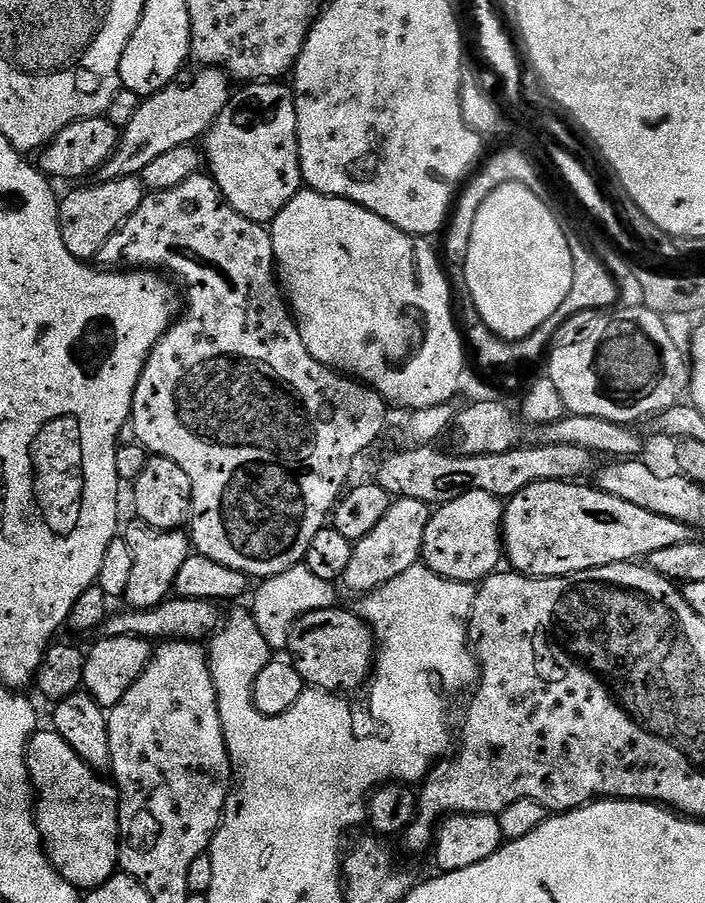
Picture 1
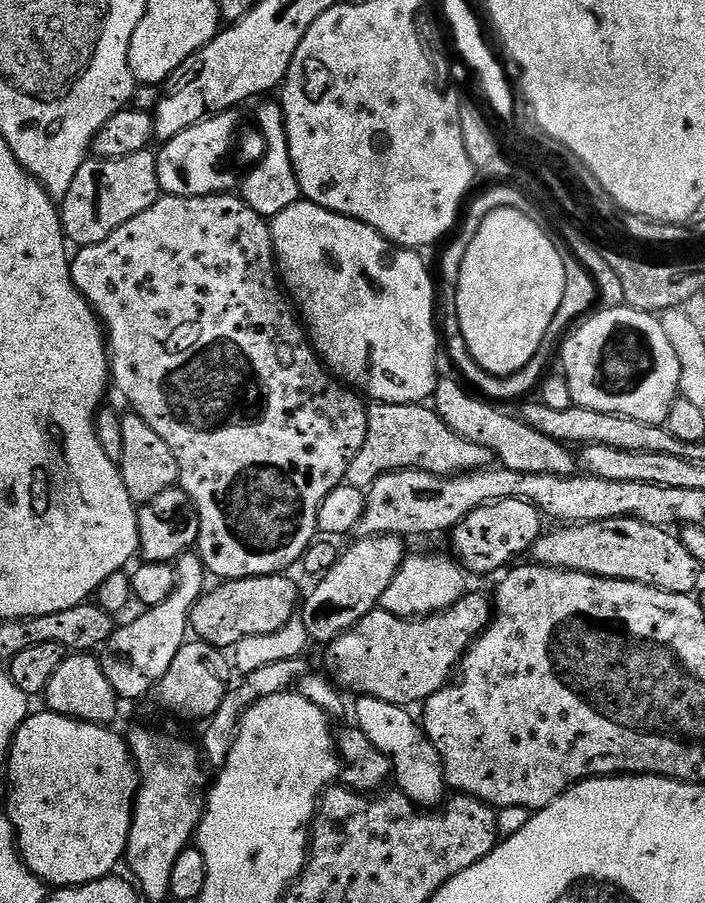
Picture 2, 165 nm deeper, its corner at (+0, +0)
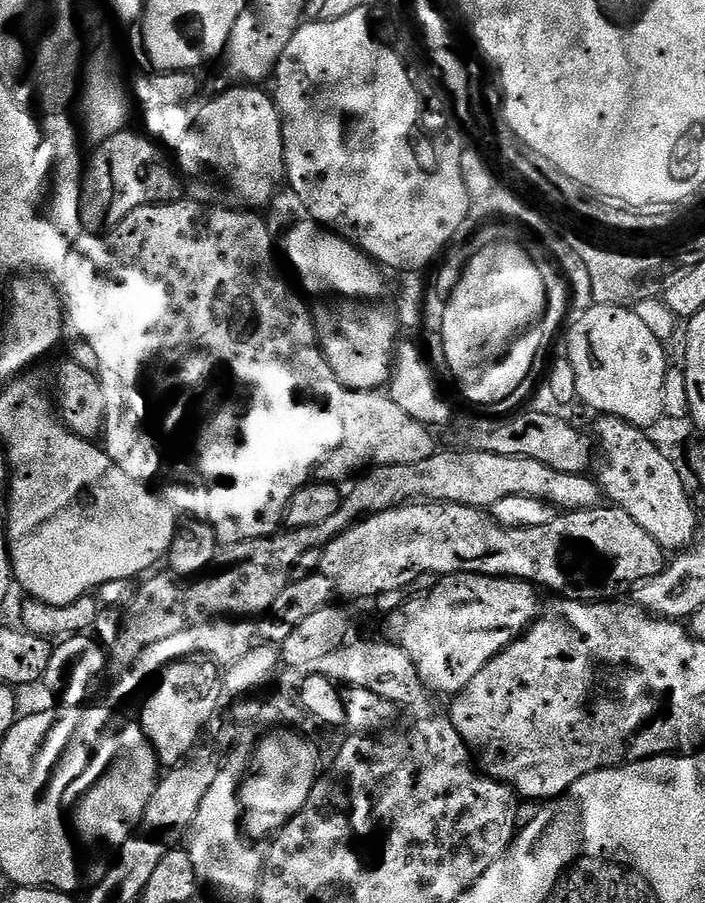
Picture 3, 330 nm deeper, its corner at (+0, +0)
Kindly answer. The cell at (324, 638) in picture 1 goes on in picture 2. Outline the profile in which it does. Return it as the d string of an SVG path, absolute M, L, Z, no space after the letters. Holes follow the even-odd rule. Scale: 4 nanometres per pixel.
M472 591L445 612L413 620L395 616L390 614L387 608L377 606L373 612L366 614L366 618L359 620L355 628L343 632L323 649L324 664L328 667L326 672L331 682L345 693L356 692L357 697L373 696L382 702L403 706L416 703L419 705L438 690L442 690L444 685L453 679L452 671L455 673L459 669L460 660L468 653L468 647L479 638L493 619L493 601Z

